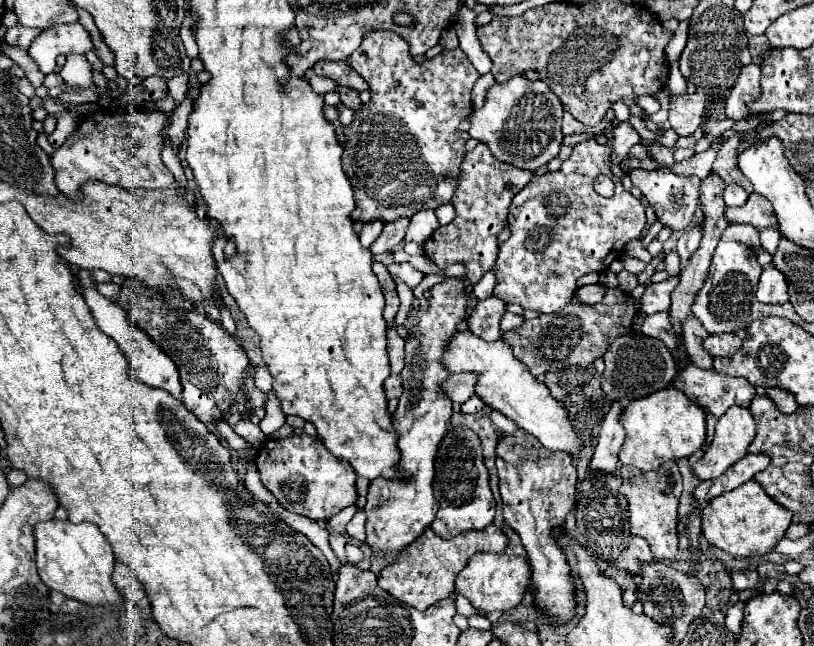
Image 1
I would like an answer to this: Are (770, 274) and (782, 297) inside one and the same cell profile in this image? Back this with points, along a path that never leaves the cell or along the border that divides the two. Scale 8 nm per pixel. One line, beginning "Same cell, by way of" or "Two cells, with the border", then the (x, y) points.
Same cell, by way of (778, 286)

